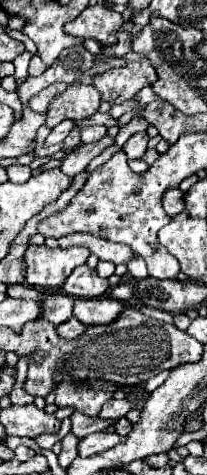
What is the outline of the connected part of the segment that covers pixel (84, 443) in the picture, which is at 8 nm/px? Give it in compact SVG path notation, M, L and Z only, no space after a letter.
M100 431L100 433L92 433L88 437L84 437L78 445L78 453L84 455L84 457L90 457L94 453L102 453L106 451L108 447L116 447L118 443L126 441L124 435L118 435L118 433L110 433L110 431Z

